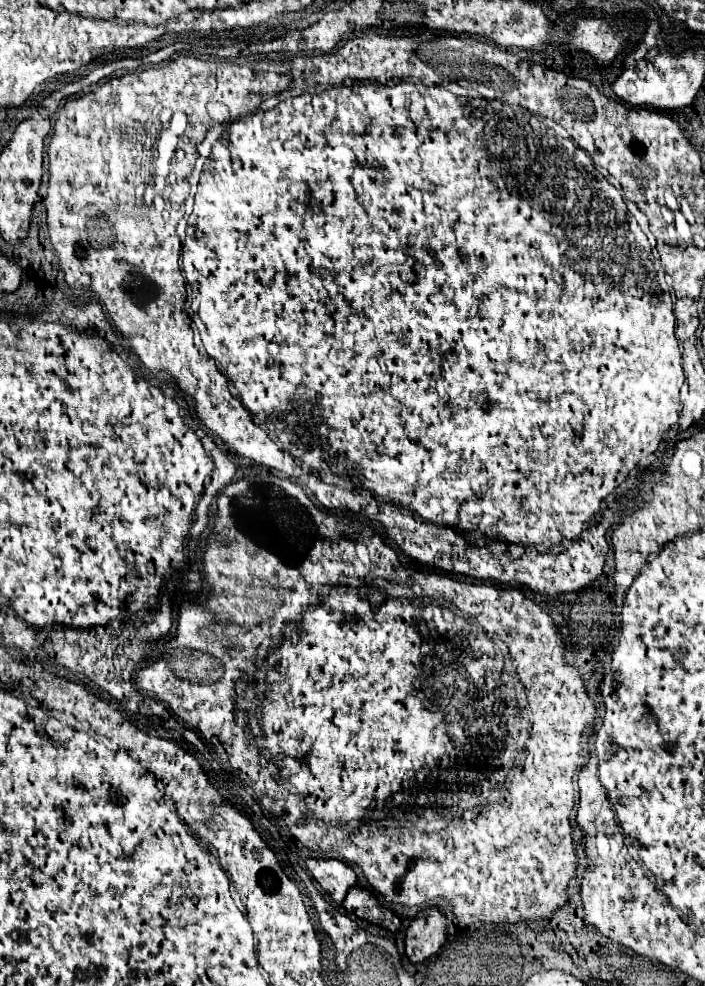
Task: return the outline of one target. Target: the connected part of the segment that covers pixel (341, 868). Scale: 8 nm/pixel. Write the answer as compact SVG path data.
M322 858L322 860L308 860L306 862L310 874L314 876L314 880L330 894L332 900L342 902L346 892L356 886L358 878L356 872L346 866L340 860L334 858Z

